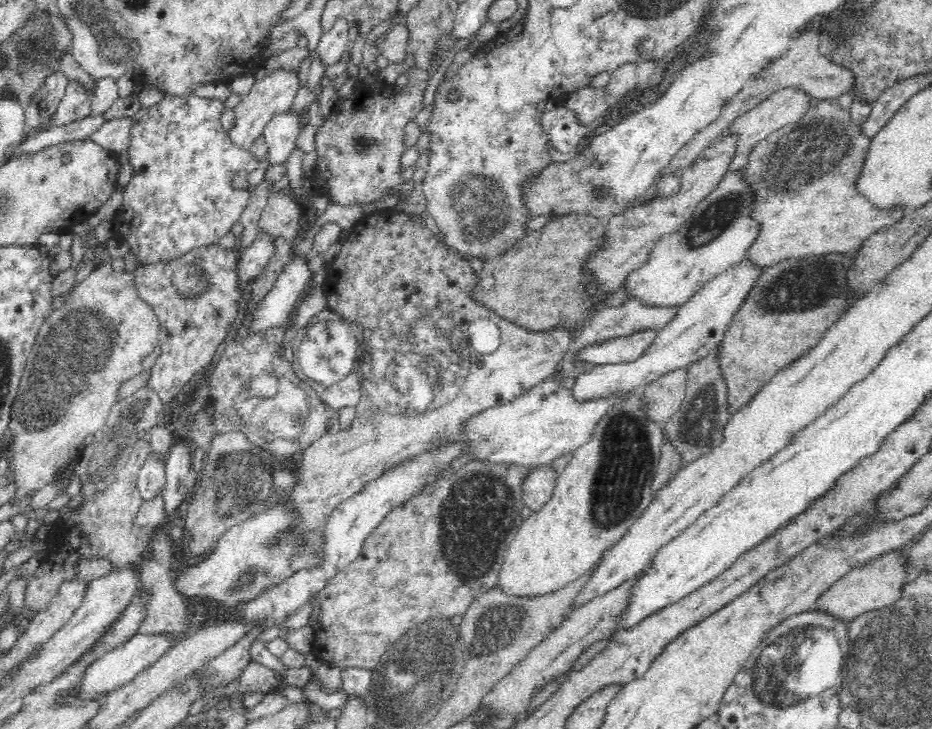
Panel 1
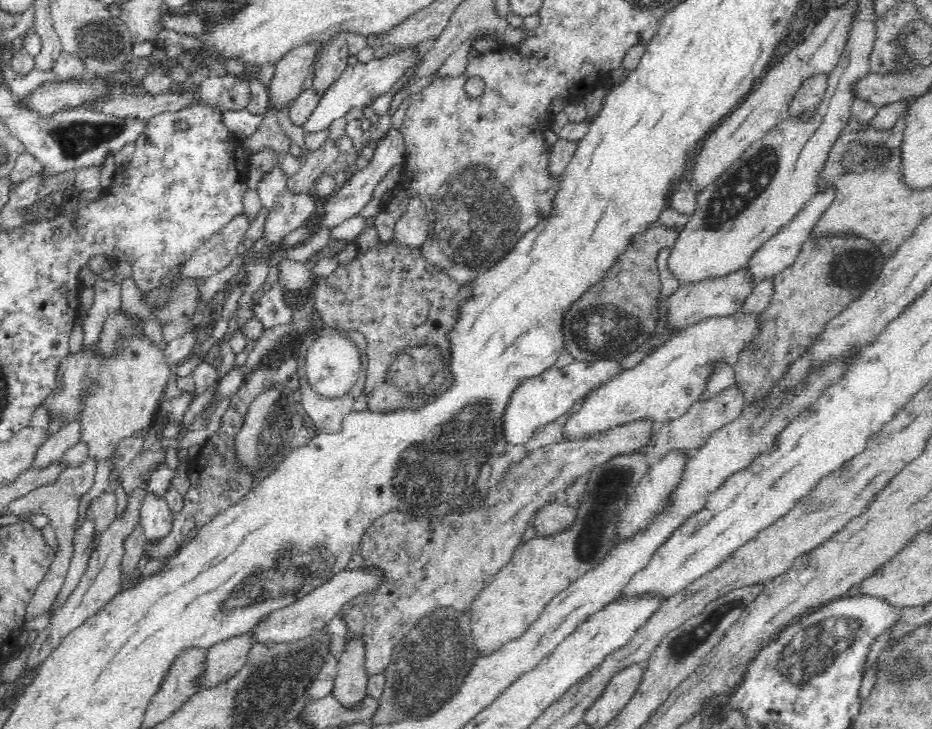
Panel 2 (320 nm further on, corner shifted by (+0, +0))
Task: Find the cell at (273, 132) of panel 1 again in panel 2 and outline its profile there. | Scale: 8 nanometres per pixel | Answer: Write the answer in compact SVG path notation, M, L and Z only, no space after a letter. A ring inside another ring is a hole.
M404 48L404 54L393 54L382 59L372 59L369 62L356 63L352 66L347 66L340 76L331 82L329 87L321 94L320 100L316 108L312 110L306 122L302 124L301 128L305 134L309 132L320 132L332 125L334 120L343 118L346 112L354 108L364 109L370 106L382 94L386 94L392 86L404 76L404 72L408 68L412 68L422 59L422 55L416 51L415 48Z

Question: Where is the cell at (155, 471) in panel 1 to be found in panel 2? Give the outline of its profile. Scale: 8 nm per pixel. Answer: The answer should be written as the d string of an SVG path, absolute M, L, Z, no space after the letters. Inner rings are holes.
M150 490L144 493L139 506L139 522L147 540L159 539L170 530L173 513L165 495Z

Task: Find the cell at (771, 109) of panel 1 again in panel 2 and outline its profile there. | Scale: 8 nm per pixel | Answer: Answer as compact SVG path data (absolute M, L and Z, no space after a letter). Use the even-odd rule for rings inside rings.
M812 75L807 78L800 88L795 90L788 105L786 118L797 119L804 117L806 112L815 111L820 107L827 89L828 75Z

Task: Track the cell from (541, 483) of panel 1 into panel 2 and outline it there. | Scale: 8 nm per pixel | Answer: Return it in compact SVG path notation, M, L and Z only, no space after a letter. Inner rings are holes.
M552 498L538 508L532 523L535 525L537 534L551 535L572 523L575 514L576 510L574 508L560 504L558 500Z

